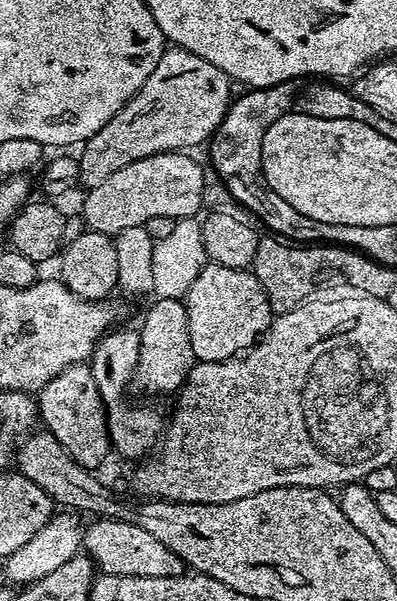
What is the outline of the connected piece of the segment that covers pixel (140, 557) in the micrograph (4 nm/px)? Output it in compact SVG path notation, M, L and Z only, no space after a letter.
M100 516L84 526L83 553L92 559L97 571L114 576L178 576L185 573L184 561L162 540L150 536L146 528L138 528L133 522L116 516Z

